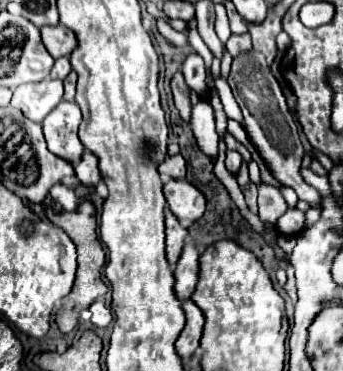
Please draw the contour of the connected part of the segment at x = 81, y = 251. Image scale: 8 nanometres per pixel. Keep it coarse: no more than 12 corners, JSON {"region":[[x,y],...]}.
{"region":[[90,200],[74,212],[46,210],[78,250],[74,288],[56,312],[70,332],[80,310],[108,292],[106,262]]}

